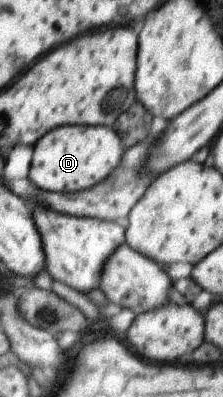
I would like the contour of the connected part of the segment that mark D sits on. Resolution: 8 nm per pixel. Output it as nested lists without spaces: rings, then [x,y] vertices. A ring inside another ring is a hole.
[[[65,126],[53,128],[41,144],[33,144],[28,180],[41,190],[72,193],[89,190],[103,180],[119,164],[123,148],[111,127]]]

